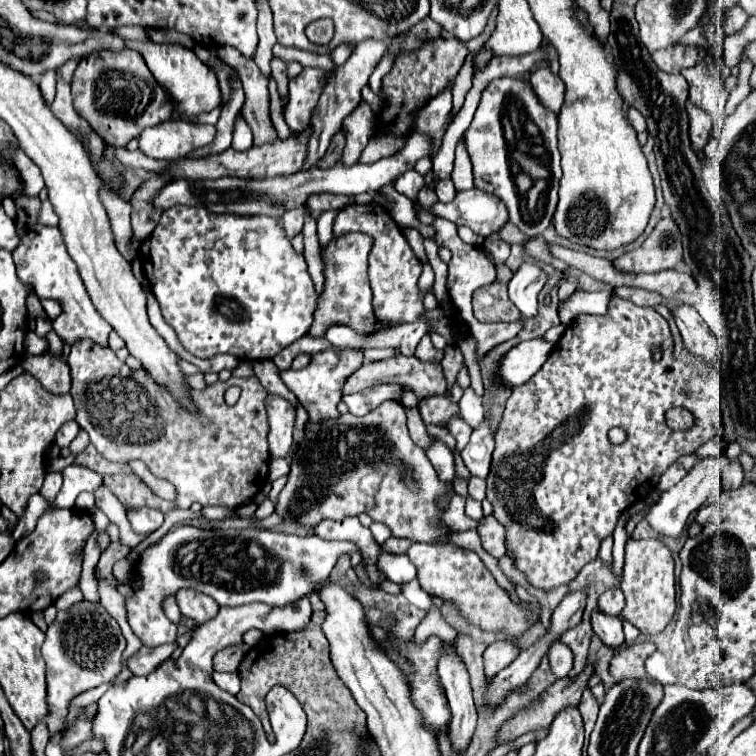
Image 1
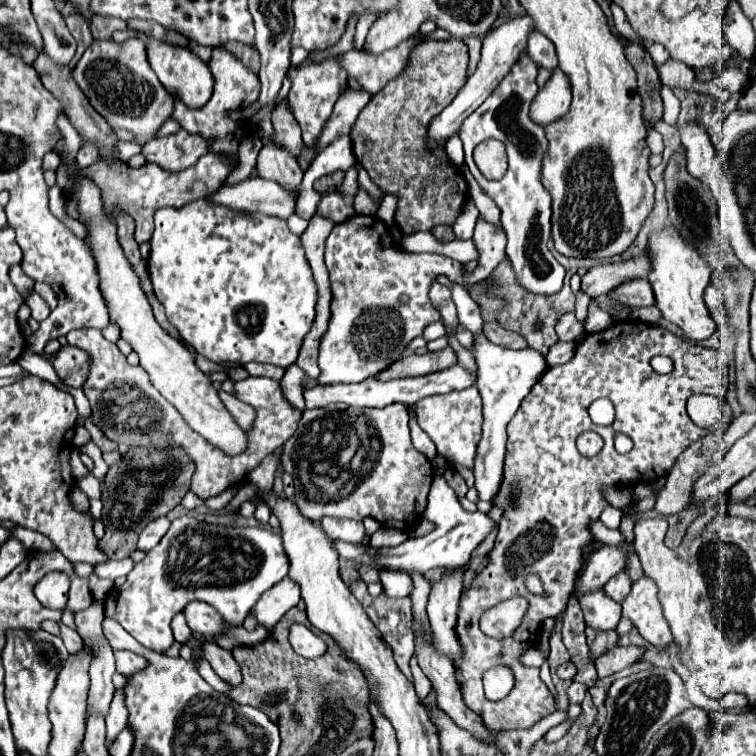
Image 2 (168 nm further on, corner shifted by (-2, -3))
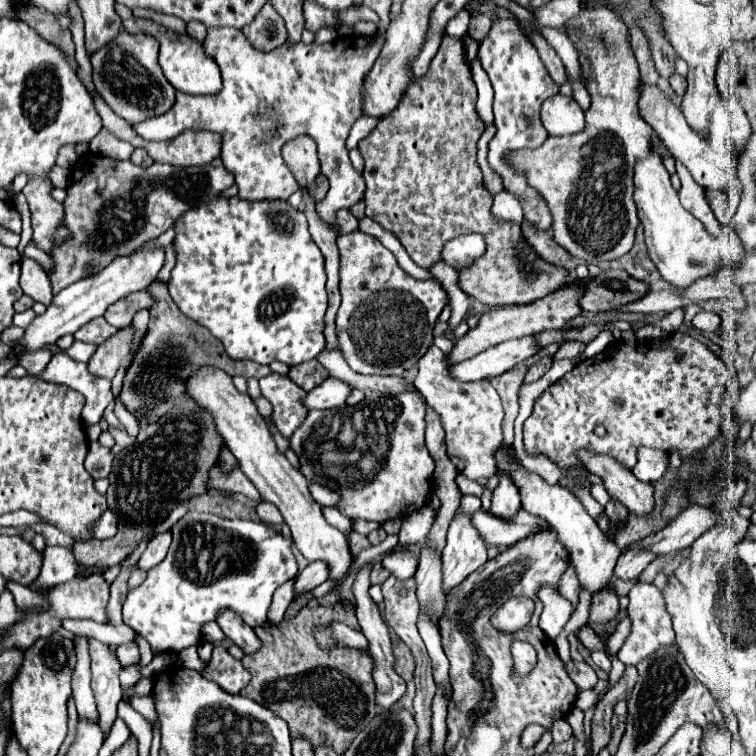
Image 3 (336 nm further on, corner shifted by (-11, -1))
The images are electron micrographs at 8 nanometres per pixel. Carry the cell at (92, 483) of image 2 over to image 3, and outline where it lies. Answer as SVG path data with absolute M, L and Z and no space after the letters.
M92 441L88 457L86 457L86 471L94 479L104 479L110 473L110 465L112 465L112 453L110 453L110 449L100 447L98 441Z

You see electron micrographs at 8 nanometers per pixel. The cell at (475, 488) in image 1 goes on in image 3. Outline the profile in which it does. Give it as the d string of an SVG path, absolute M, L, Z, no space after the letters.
M462 473L456 477L456 483L458 483L458 487L460 487L460 491L462 491L462 493L476 495L476 497L480 497L480 495L484 493L484 487L482 487L480 483L476 483L476 481L470 481L470 479L468 479L468 477L464 477Z

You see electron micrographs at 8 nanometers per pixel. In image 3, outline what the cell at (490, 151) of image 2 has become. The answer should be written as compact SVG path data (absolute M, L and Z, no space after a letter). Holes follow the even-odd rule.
M580 3L580 11L572 17L562 29L568 33L568 27L584 27L584 39L576 39L574 49L578 51L580 71L584 77L586 91L592 99L586 115L586 127L574 135L562 137L548 137L542 147L538 149L524 149L512 151L510 161L512 165L526 175L528 183L540 191L540 195L548 201L552 211L552 231L554 239L560 247L564 247L572 257L582 259L586 263L600 263L612 261L626 255L634 243L634 231L640 223L636 203L634 203L634 165L636 161L650 155L652 149L652 127L640 117L638 103L640 103L640 69L634 59L632 45L628 41L628 29L624 21L610 11L608 7L596 7L596 3ZM592 35L604 35L608 43L596 43Z

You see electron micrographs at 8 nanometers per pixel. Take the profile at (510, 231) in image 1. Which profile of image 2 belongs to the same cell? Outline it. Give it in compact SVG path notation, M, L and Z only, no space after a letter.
M461 165L459 169L461 169L461 173L463 173L463 177L465 177L467 185L469 185L469 197L473 199L475 207L479 209L479 213L481 213L483 217L487 217L489 223L501 225L501 221L499 221L499 209L497 209L495 201L493 201L489 195L483 193L483 189L479 187L479 183L475 181L475 177L469 173L469 169L467 169L465 165Z

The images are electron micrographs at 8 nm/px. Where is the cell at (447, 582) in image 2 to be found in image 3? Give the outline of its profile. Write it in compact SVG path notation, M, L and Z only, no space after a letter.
M458 515L448 529L448 543L442 551L442 587L452 591L458 587L476 565L486 563L486 547L478 531L470 523L470 515Z

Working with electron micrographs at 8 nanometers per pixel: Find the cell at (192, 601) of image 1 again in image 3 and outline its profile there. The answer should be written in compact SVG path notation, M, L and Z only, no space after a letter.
M230 609L220 611L220 615L216 615L216 623L220 625L220 629L228 639L232 639L238 647L242 647L244 653L254 653L260 647L260 641L254 635L252 627L248 627L234 611Z

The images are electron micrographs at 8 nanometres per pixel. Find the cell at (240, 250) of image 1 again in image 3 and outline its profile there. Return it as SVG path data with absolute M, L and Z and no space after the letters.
M214 197L208 203L202 203L200 207L194 207L192 211L186 211L176 219L174 225L174 251L176 251L176 265L172 269L170 281L168 281L168 291L172 301L178 305L188 319L200 323L206 327L216 339L222 341L224 349L232 359L250 359L260 365L270 365L272 361L282 361L286 365L298 365L304 361L314 359L326 345L324 341L324 315L326 315L326 305L328 305L328 295L326 295L326 273L324 273L324 257L320 255L320 249L316 243L312 243L312 237L308 233L308 223L302 211L292 209L286 201L246 201L240 197Z

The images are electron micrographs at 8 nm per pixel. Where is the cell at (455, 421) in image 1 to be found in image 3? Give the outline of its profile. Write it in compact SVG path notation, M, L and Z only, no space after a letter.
M462 495L461 502L456 515L458 514L473 514L480 510L482 507L481 500L479 497L473 495Z

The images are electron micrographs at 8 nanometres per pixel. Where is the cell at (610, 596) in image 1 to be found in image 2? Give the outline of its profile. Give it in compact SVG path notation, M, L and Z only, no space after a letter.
M623 569L621 573L617 573L615 577L611 577L611 581L607 581L607 585L603 587L603 591L617 603L623 601L623 597L631 591L631 579L627 575L627 571Z

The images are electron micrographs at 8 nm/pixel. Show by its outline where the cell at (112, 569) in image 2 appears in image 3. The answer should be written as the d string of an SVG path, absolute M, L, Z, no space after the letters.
M46 545L42 557L42 571L34 583L34 589L50 589L58 583L70 581L76 575L104 575L108 571L108 567L86 567L78 563L74 553L60 545Z

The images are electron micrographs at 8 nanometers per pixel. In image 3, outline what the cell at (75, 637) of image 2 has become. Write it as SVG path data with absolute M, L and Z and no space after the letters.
M88 639L88 651L92 659L92 691L96 695L98 725L102 733L108 735L114 725L116 707L122 697L122 687L118 681L120 663L114 655L110 655L108 647L96 639Z

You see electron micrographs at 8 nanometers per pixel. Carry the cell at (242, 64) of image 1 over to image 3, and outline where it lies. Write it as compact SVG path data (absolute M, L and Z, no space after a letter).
M270 3L264 5L264 9L258 13L258 17L242 29L244 37L256 47L258 51L272 51L286 41L286 29L284 21L278 17L278 13L272 9Z

